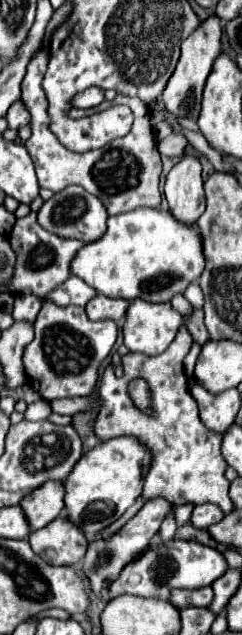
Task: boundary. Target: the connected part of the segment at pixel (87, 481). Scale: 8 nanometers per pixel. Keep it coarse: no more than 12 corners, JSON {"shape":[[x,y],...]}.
{"shape":[[136,437],[86,451],[66,515],[100,533],[142,495],[152,453]]}

